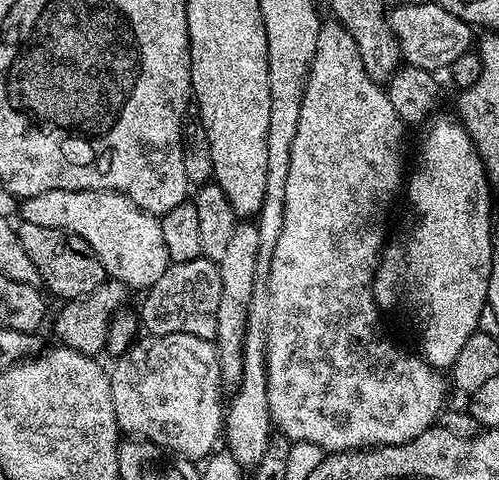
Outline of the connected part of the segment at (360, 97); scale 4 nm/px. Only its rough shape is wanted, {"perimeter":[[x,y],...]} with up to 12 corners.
{"perimeter":[[322,24],[269,264],[269,420],[402,445],[442,370],[373,276],[406,122]]}

